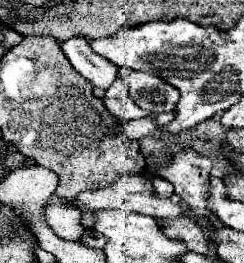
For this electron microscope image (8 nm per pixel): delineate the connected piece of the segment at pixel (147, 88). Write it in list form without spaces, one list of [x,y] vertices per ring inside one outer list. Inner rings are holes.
[[[130,71],[126,77],[126,83],[130,87],[130,95],[134,103],[152,115],[174,111],[174,105],[178,101],[178,91],[166,83],[164,79],[140,71]]]

